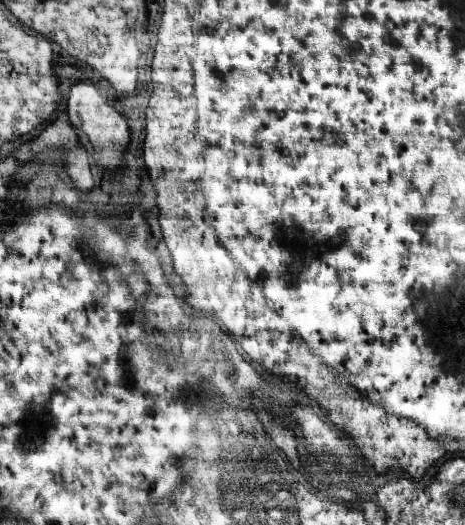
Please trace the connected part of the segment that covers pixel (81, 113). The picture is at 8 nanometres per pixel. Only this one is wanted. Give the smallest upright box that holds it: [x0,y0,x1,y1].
[67,79,129,169]

